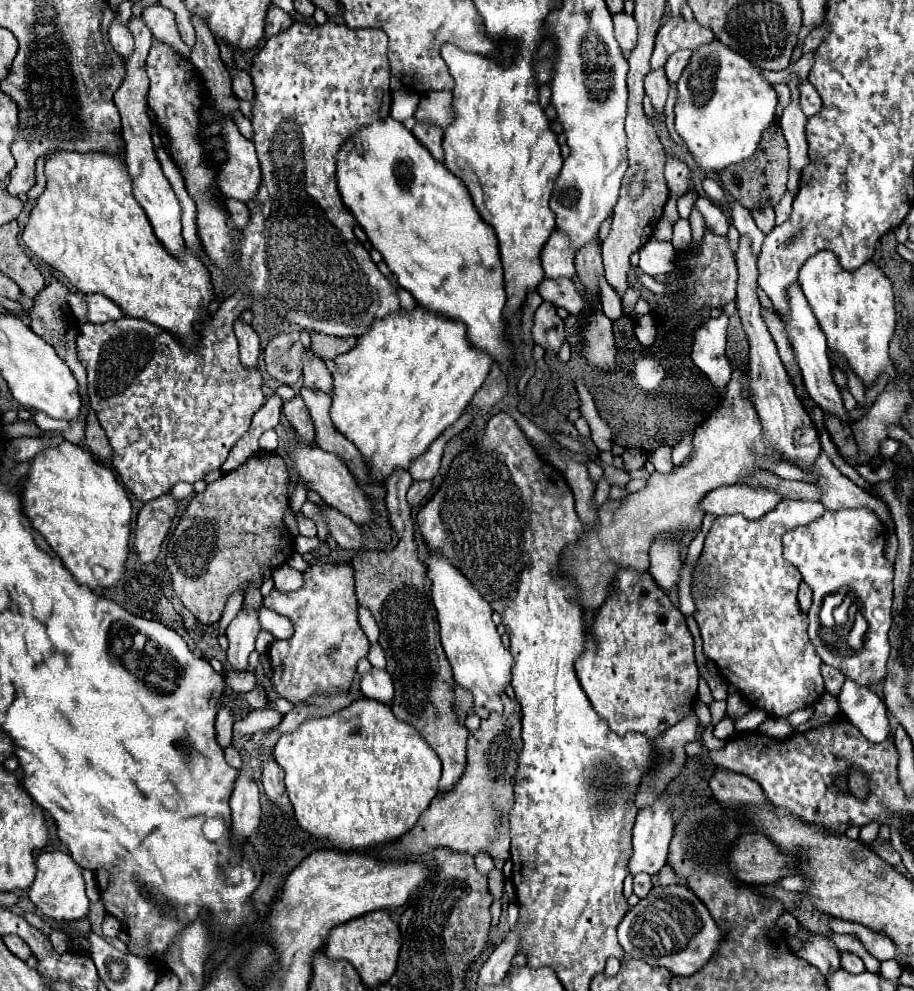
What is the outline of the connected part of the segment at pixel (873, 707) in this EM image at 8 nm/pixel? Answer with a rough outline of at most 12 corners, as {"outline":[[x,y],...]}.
{"outline":[[846,681],[842,715],[872,743],[888,739],[884,701]]}

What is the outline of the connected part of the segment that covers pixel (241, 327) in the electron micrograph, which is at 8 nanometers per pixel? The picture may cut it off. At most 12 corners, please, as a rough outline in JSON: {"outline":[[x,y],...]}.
{"outline":[[240,319],[234,331],[240,347],[240,363],[256,369],[260,355],[258,333]]}

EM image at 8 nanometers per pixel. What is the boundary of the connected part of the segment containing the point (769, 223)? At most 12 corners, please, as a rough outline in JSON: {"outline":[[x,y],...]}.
{"outline":[[752,209],[752,217],[762,233],[774,227],[774,209]]}

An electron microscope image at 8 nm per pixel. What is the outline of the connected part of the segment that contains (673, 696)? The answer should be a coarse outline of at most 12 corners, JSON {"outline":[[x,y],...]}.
{"outline":[[620,569],[574,663],[618,735],[650,739],[698,689],[686,619]]}

